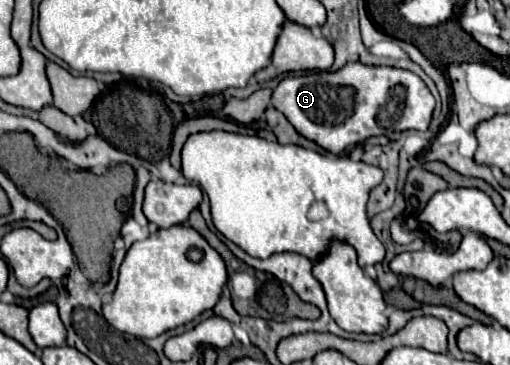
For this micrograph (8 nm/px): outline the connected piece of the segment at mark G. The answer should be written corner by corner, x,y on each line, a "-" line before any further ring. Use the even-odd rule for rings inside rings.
346,63
334,73
322,71
282,79
272,93
272,105
292,121
292,127
302,137
308,137
328,153
342,153
348,145
356,145
372,135
408,129
426,131
436,103
426,83
412,71

